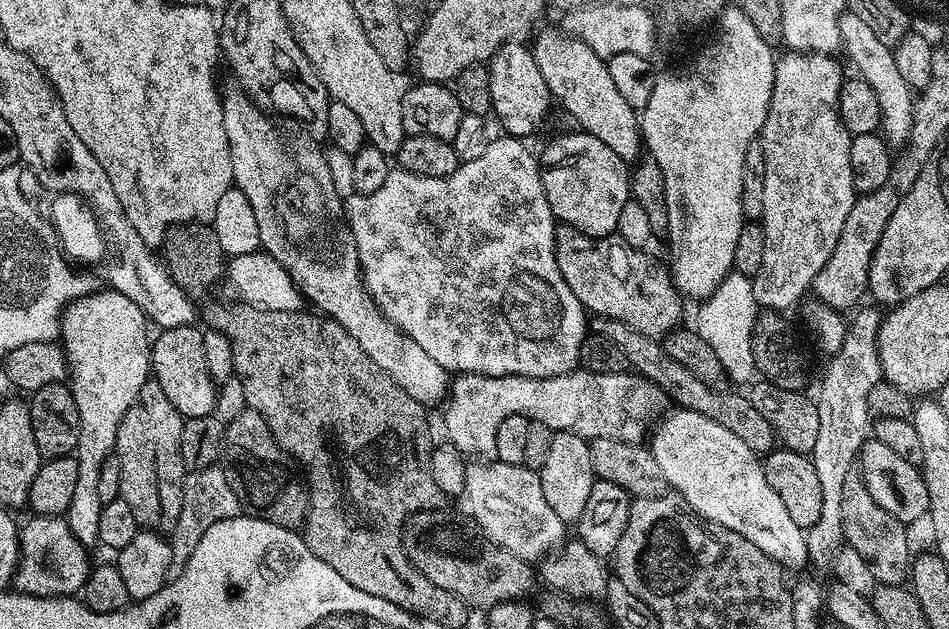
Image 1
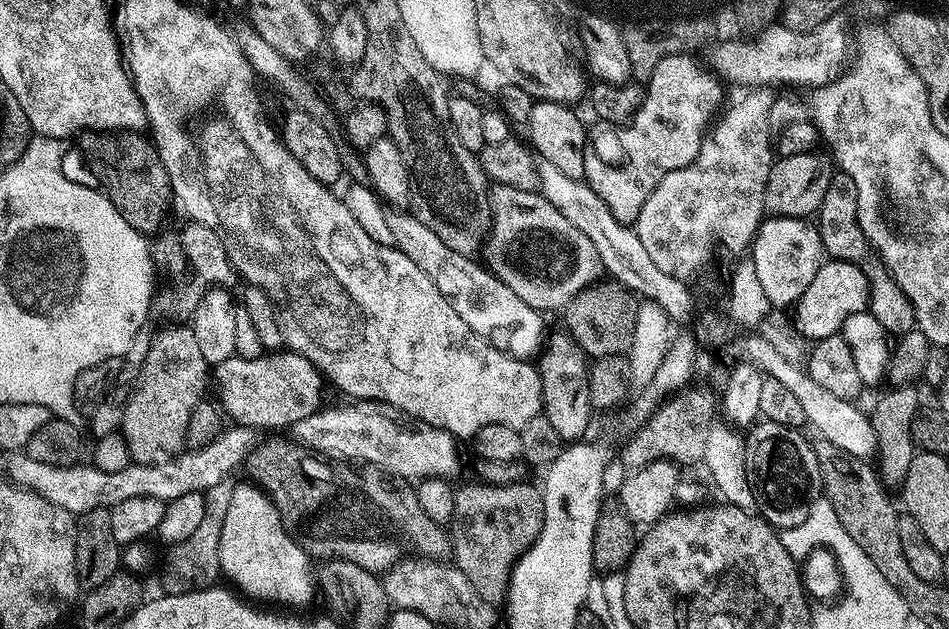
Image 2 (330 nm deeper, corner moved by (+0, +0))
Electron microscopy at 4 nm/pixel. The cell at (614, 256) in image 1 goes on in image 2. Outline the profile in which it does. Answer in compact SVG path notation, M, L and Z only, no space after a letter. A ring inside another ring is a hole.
M497 184L491 189L492 233L484 252L486 267L510 286L526 306L541 314L562 310L583 288L602 276L598 251L581 230L573 226L539 191L523 192Z

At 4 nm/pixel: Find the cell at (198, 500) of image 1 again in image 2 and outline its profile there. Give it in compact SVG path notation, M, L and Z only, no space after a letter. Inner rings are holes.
M231 479L222 480L216 486L210 486L204 493L201 524L194 529L194 534L190 534L190 538L186 538L186 542L178 542L167 549L168 554L164 558L160 572L161 591L165 595L177 596L206 590L221 579L218 550L222 538L222 522L226 522L226 509L230 507L230 497L234 495L235 489L236 484Z

